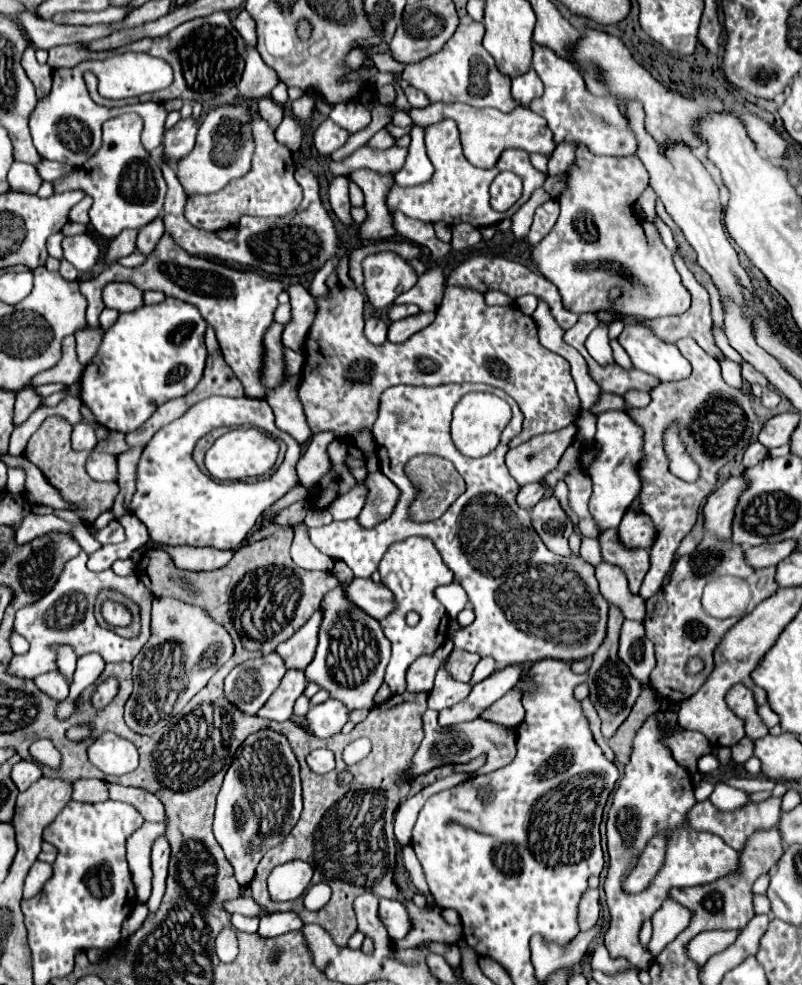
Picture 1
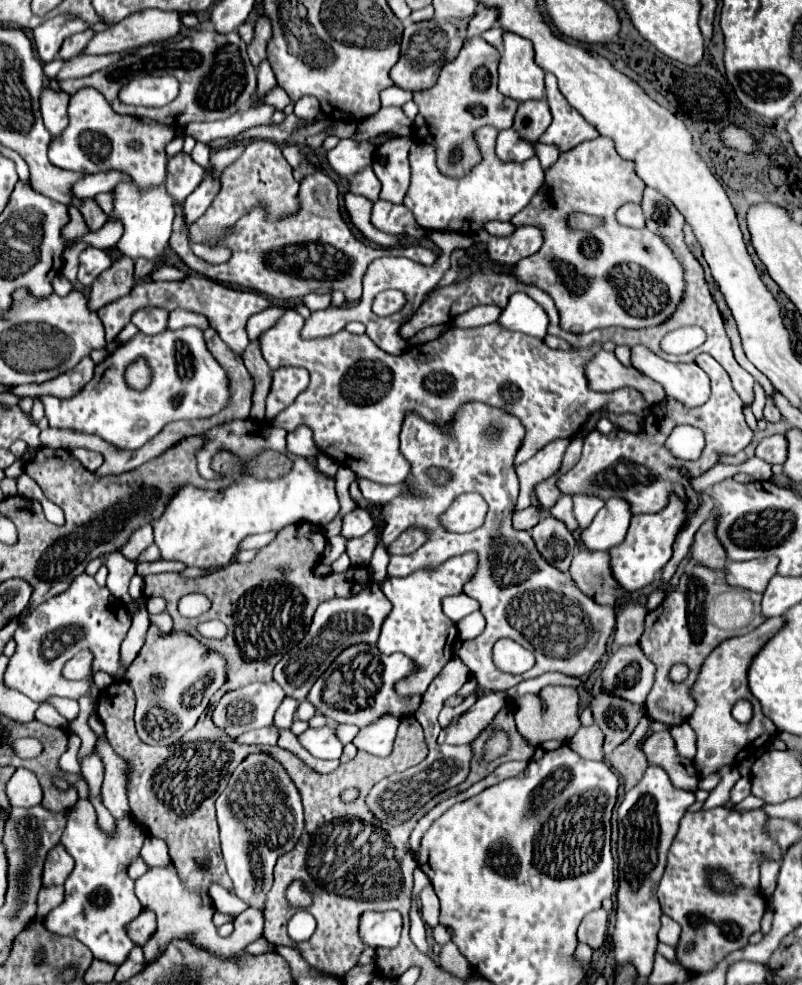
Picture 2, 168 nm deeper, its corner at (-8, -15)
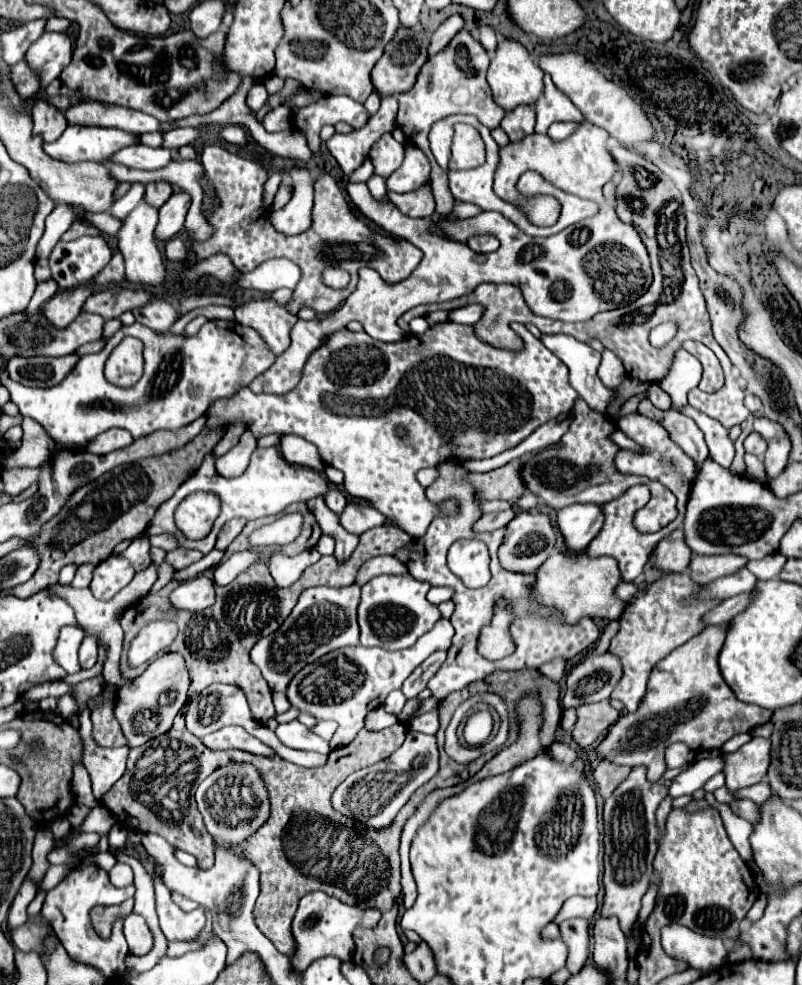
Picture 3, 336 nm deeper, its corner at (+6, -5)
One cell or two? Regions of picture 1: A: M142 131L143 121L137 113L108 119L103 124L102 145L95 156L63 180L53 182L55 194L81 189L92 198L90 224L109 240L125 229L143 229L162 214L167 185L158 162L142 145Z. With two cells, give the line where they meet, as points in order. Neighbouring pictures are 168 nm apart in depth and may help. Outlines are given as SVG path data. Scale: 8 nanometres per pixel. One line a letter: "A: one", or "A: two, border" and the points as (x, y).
A: one

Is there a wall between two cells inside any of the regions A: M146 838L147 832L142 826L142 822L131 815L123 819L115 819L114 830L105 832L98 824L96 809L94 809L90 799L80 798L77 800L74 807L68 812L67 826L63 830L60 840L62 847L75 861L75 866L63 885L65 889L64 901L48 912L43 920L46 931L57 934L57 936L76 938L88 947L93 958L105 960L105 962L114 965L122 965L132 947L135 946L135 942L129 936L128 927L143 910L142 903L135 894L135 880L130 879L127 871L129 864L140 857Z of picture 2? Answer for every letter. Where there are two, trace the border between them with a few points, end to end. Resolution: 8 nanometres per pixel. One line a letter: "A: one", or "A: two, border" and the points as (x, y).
A: one

